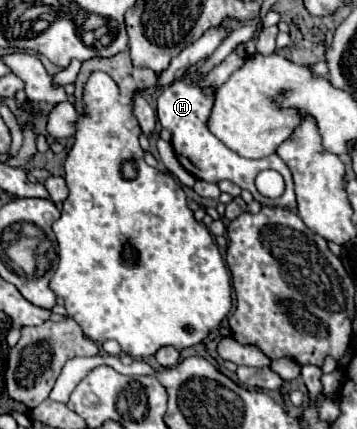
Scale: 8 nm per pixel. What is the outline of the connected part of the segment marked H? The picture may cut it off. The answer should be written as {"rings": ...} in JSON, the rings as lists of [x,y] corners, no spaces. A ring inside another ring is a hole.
{"rings":[[[232,51],[220,65],[212,67],[200,81],[196,81],[200,77],[200,71],[188,71],[182,79],[176,79],[174,83],[170,83],[166,89],[162,89],[160,97],[158,97],[158,119],[162,123],[162,127],[166,127],[172,135],[172,147],[176,153],[176,159],[182,163],[182,167],[192,173],[194,177],[208,181],[208,183],[220,183],[224,179],[236,183],[242,189],[248,189],[254,199],[262,205],[270,205],[270,207],[288,207],[288,209],[296,209],[296,195],[294,195],[294,183],[292,183],[292,173],[288,169],[288,165],[278,157],[278,155],[270,155],[264,159],[246,159],[240,157],[238,153],[234,153],[232,149],[228,149],[220,139],[216,139],[210,129],[208,129],[208,119],[210,119],[210,111],[214,105],[214,97],[220,85],[224,85],[228,81],[228,77],[240,69],[244,65],[244,59]],[[204,89],[212,89],[210,95],[204,93]],[[264,169],[274,169],[278,171],[284,181],[286,181],[286,191],[284,195],[280,195],[278,199],[268,199],[264,195],[258,193],[258,189],[254,187],[254,179],[260,171]]]}

